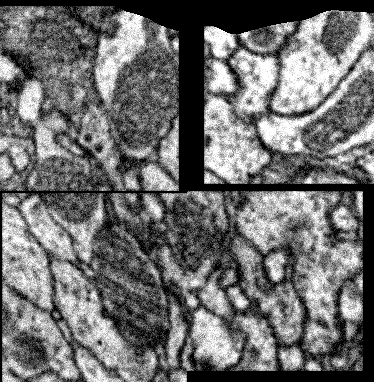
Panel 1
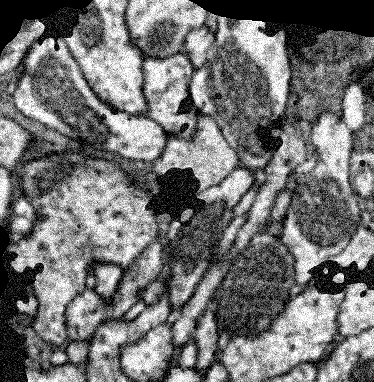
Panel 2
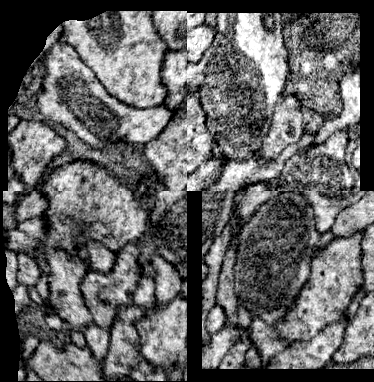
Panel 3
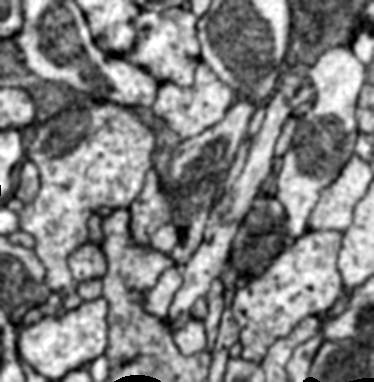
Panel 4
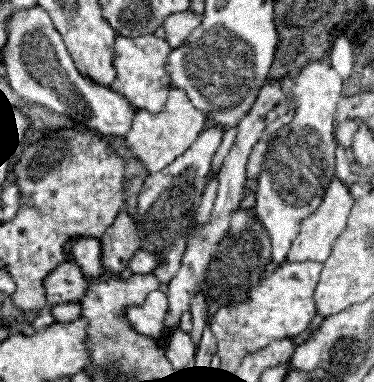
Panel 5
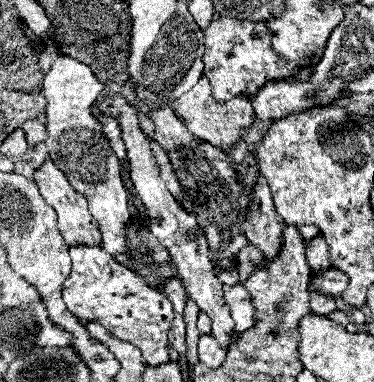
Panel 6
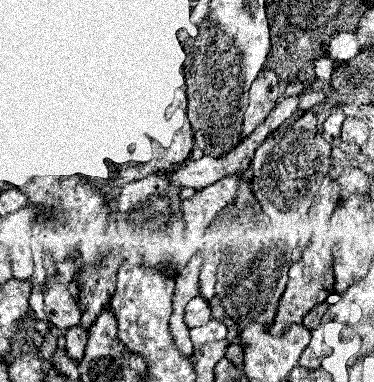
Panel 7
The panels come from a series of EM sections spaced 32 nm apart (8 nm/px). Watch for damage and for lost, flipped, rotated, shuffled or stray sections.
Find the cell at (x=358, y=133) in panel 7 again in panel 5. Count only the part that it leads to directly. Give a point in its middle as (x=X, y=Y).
(x=366, y=149)

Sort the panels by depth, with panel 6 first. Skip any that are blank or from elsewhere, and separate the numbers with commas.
6, 4, 5, 2, 1, 3, 7

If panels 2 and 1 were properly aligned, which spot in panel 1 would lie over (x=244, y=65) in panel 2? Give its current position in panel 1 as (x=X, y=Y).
(x=140, y=63)

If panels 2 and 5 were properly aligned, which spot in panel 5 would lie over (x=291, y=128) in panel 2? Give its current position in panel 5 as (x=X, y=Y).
(x=275, y=85)

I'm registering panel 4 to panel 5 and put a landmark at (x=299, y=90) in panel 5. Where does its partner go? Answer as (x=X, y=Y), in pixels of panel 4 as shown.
(x=321, y=76)

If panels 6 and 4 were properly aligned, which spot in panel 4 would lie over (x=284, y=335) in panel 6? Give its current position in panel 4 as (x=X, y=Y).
(x=123, y=317)

